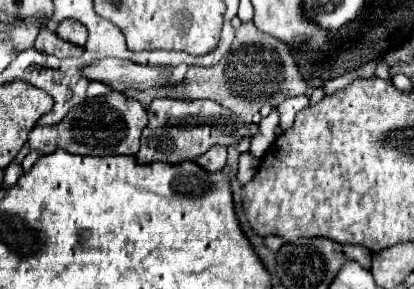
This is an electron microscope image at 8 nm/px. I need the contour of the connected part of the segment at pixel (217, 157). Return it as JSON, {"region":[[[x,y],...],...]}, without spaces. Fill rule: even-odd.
{"region":[[[224,146],[210,148],[206,154],[198,156],[196,164],[200,164],[200,168],[204,168],[206,172],[218,172],[218,170],[222,170],[224,164],[226,164],[226,148]]]}

